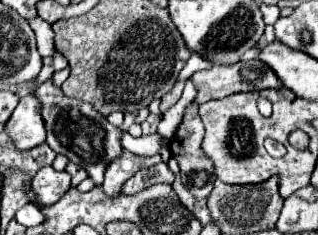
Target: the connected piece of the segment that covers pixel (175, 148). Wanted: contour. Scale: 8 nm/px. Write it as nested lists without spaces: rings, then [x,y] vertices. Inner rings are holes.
[[[192,101],[184,111],[184,119],[178,131],[170,139],[170,151],[180,165],[184,185],[198,199],[208,197],[216,181],[214,163],[202,151],[202,139],[204,139],[204,125],[198,115],[198,103]]]

